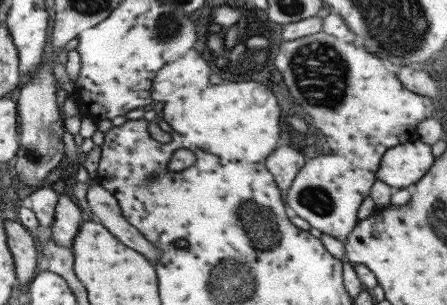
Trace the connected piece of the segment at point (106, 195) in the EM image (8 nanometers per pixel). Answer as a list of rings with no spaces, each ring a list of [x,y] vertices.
[[[95,182],[89,186],[86,199],[88,206],[105,227],[109,227],[123,243],[139,253],[147,255],[149,259],[157,259],[159,251],[151,245],[151,242],[137,229],[131,225],[124,216],[117,197],[105,186]]]

